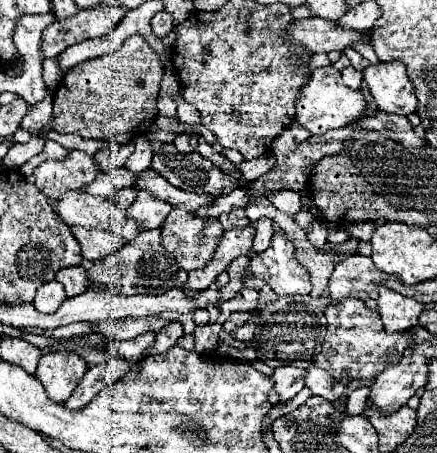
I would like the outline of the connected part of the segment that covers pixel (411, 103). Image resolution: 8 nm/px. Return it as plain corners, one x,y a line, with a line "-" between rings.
389,61
369,65
363,71
363,81
367,83
379,111
395,115
409,115
415,111
417,99
403,63

